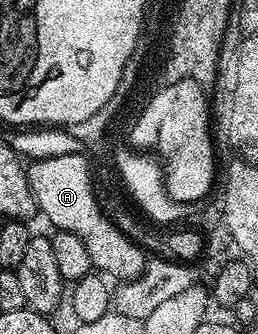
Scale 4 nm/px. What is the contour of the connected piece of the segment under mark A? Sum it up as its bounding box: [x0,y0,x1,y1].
[27,152,145,282]

